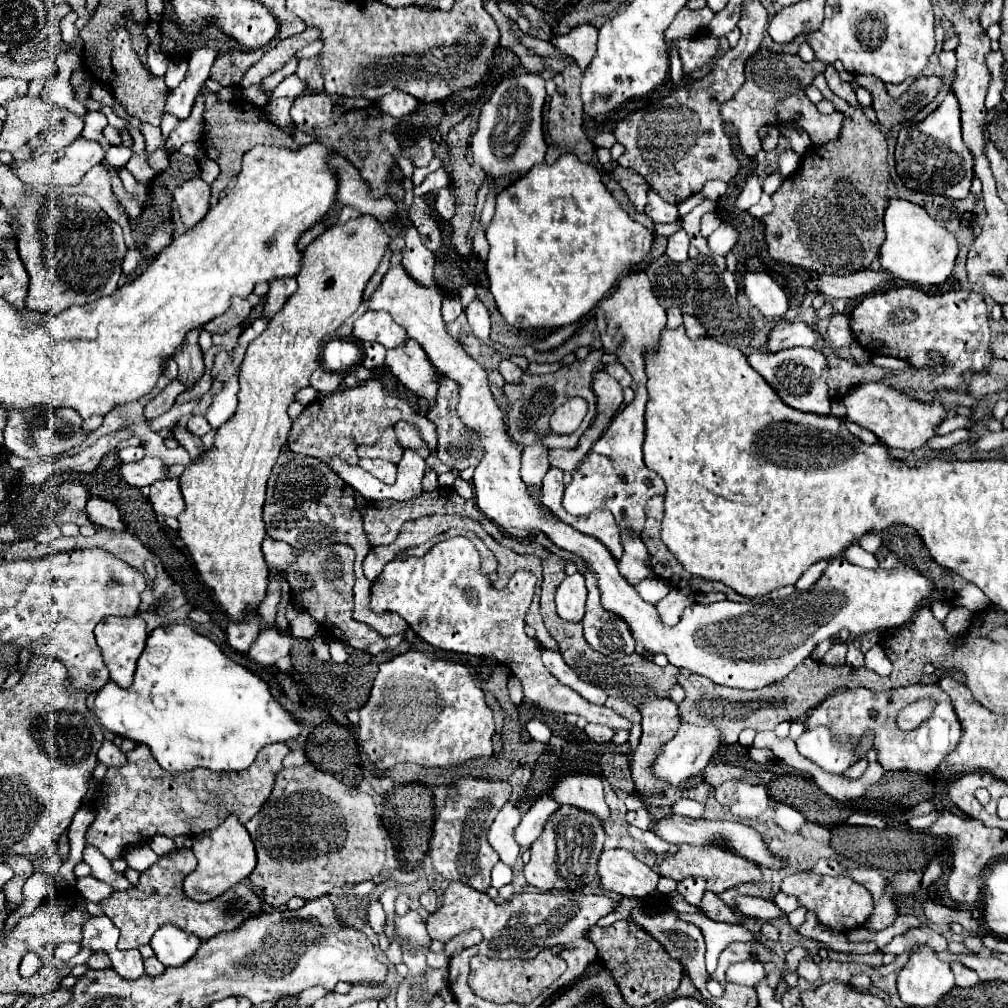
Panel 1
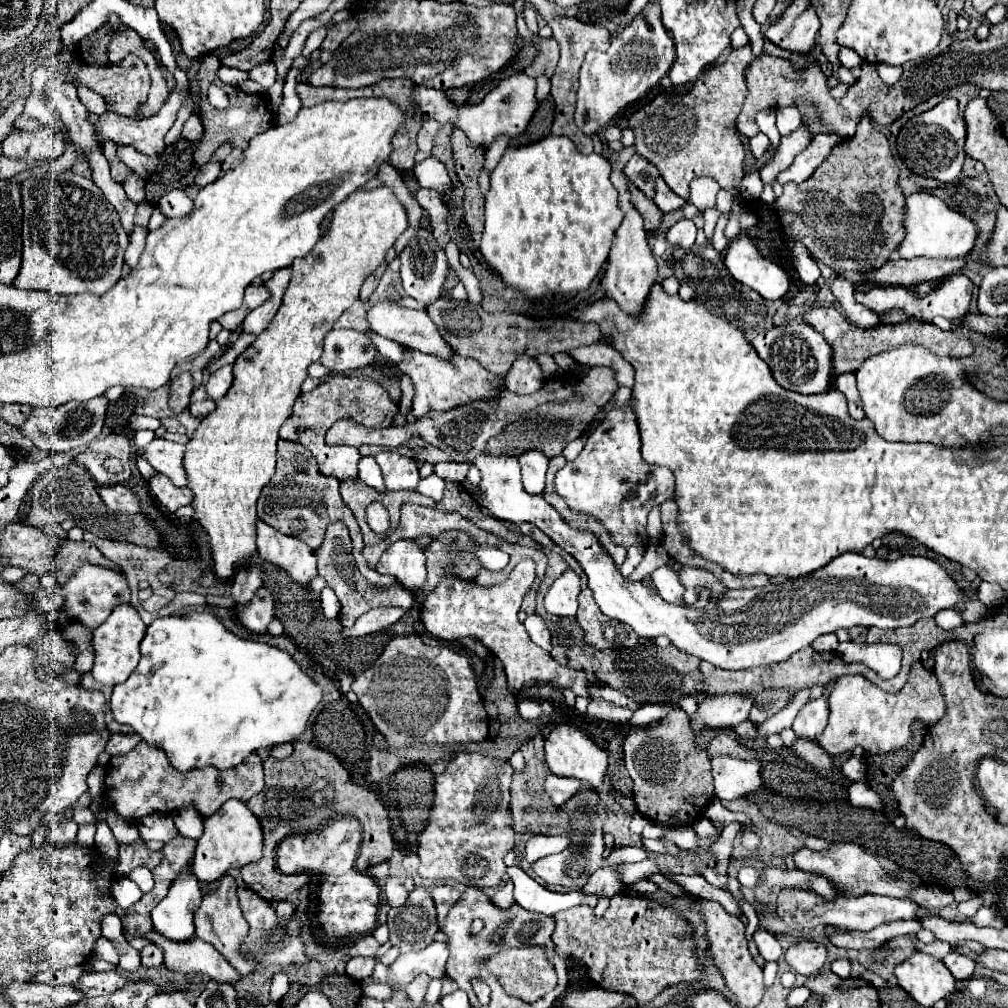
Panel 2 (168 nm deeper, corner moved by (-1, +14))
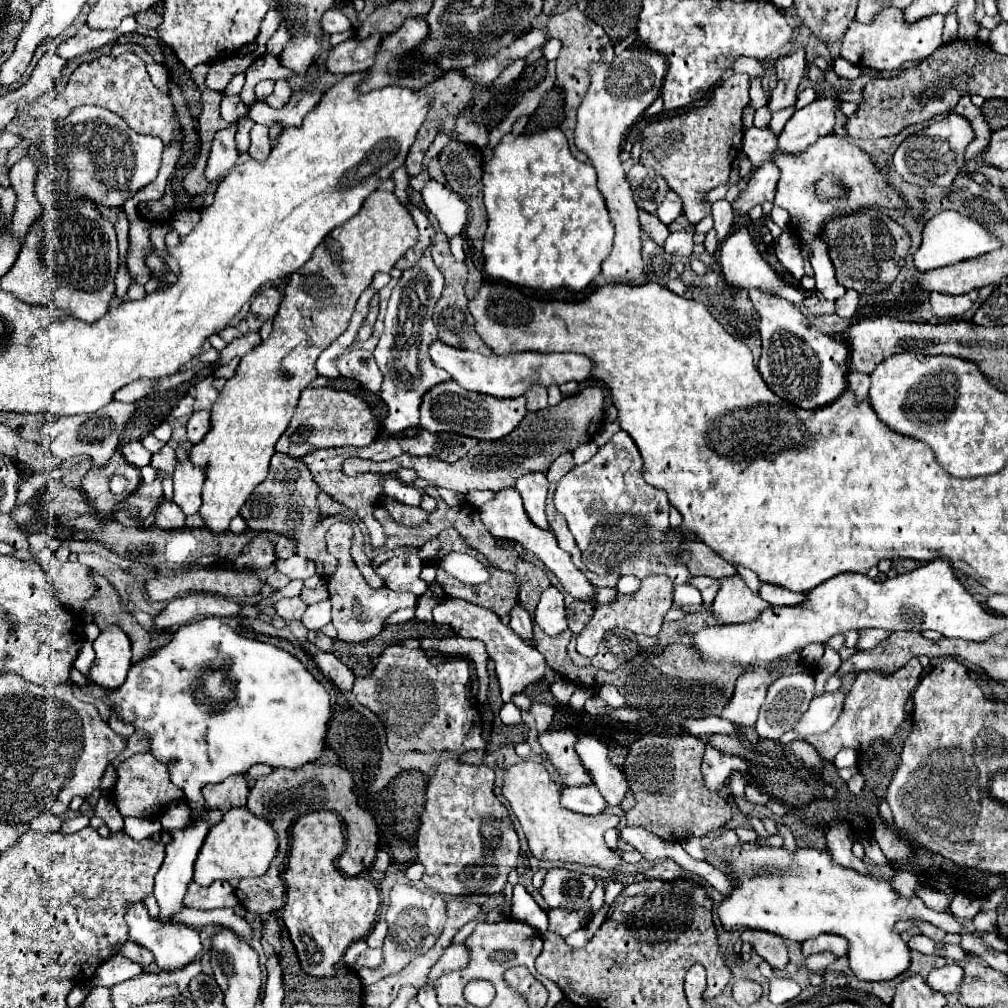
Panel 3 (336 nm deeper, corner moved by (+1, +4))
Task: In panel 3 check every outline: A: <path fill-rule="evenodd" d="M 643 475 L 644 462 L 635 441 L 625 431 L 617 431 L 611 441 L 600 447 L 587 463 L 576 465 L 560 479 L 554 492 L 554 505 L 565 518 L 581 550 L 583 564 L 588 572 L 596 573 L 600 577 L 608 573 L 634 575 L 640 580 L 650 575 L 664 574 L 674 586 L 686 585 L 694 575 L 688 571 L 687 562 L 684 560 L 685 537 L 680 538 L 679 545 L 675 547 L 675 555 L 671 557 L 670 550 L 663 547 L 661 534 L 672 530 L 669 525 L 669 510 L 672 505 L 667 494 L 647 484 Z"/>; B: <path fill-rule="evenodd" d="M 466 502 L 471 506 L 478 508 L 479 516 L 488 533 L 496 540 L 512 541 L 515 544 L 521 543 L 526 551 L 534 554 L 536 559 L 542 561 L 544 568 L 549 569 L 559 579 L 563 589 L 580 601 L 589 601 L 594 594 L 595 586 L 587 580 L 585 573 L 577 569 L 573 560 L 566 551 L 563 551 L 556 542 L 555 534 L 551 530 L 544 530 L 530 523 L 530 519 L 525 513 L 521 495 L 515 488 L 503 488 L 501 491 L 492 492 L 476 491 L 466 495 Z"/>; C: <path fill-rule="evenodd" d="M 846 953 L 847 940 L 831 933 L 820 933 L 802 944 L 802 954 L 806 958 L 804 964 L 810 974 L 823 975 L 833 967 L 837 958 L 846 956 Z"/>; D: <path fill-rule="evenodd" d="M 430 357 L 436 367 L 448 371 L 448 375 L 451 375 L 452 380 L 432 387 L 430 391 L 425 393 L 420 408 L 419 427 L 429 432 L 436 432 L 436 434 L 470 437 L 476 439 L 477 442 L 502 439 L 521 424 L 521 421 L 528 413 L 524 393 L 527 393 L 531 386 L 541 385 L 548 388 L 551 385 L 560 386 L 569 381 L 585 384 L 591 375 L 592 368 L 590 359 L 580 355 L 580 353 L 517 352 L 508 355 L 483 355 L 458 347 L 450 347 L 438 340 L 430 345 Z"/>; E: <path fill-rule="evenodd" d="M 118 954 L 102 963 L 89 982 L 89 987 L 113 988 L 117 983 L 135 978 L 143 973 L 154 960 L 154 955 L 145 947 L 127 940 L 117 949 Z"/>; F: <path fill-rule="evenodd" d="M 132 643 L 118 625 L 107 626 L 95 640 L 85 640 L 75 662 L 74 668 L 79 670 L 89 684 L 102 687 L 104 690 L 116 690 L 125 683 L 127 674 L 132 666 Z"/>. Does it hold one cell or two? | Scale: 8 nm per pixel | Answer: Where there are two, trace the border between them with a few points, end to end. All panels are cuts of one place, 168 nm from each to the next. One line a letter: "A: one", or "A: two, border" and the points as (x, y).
A: one
B: two, border (496, 492), (492, 499), (489, 499), (478, 508)
C: two, border (805, 957), (814, 952), (827, 950), (837, 957)
D: two, border (452, 380), (456, 381), (466, 390), (474, 392), (491, 394), (501, 398), (523, 396)
E: two, border (118, 954), (127, 956), (143, 967)
F: two, border (92, 641), (91, 646), (94, 657), (88, 667), (87, 674), (93, 683)

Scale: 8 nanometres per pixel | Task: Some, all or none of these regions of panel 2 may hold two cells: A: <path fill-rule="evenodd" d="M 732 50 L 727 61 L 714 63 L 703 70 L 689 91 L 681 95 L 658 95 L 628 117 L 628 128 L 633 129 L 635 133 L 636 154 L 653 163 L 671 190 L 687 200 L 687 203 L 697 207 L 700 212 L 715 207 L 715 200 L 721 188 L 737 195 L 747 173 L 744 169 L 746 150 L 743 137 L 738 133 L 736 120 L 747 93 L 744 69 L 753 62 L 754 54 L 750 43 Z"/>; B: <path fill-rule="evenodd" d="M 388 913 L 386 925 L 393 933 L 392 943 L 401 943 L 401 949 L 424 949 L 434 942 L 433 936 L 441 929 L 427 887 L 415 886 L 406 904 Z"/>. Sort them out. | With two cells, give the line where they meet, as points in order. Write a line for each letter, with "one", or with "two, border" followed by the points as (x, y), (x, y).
A: two, border (721, 187), (710, 176), (697, 176), (689, 184), (687, 200)
B: one

